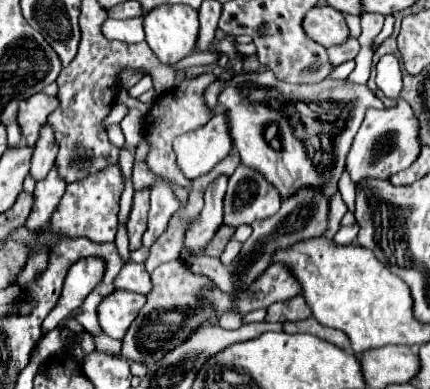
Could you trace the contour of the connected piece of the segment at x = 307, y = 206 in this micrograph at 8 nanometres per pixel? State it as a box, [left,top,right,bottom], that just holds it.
[187,190,329,292]

